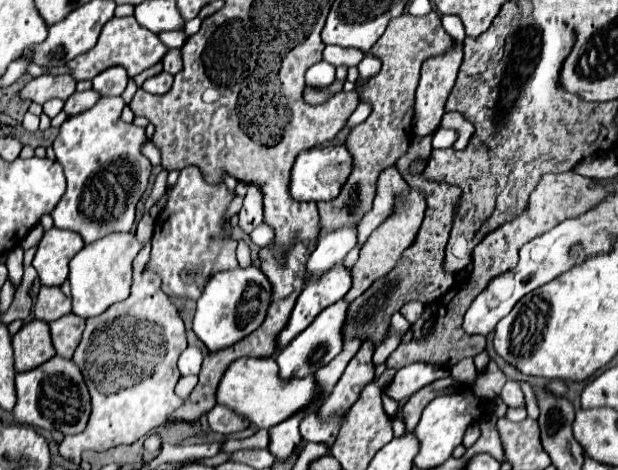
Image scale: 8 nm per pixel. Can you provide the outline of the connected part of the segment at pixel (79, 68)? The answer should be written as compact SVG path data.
M114 17L104 25L98 43L86 55L78 55L72 61L68 61L68 67L72 69L72 77L76 81L94 79L98 73L102 73L104 69L114 67L114 65L124 67L128 77L134 77L134 75L142 73L144 69L160 63L166 53L168 53L168 47L158 39L158 35L150 33L148 29L142 29L142 25L138 25L138 21L134 21L134 17L124 17L124 19Z

